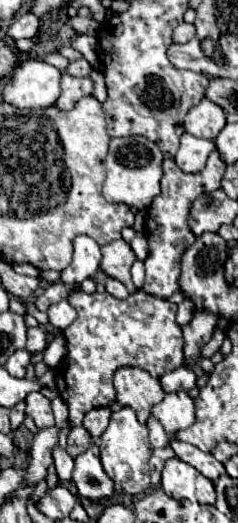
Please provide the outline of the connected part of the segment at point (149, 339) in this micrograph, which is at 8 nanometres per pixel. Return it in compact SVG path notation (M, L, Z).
M78 290L68 302L76 308L78 318L64 330L66 358L54 370L54 380L62 400L70 408L70 426L80 426L88 410L114 402L112 376L118 368L138 366L150 376L160 378L182 366L182 330L176 324L176 304L138 290L126 300L118 300L108 292L86 294Z

